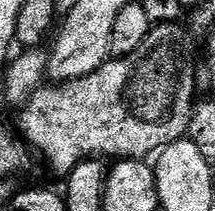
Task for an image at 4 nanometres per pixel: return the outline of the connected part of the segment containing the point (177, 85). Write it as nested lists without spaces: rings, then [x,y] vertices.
[[[179,24],[154,25],[143,44],[127,57],[111,58],[87,77],[38,88],[29,101],[22,105],[17,130],[60,176],[69,175],[79,163],[92,157],[145,160],[188,135],[199,96],[198,82],[194,34]]]

